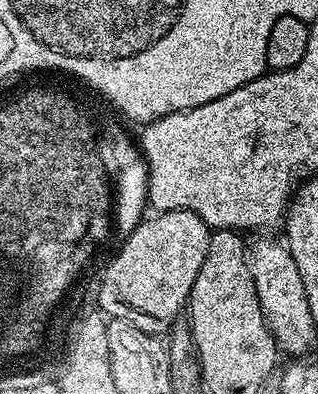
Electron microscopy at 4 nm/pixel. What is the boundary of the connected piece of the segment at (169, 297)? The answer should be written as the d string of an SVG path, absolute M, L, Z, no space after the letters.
M162 210L152 216L121 242L121 251L101 274L97 302L110 319L118 318L143 332L161 336L186 309L192 283L207 256L211 228L195 212L186 210Z

